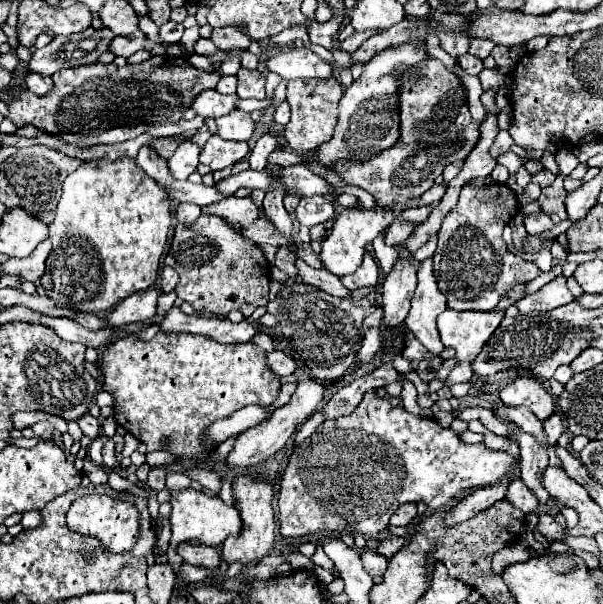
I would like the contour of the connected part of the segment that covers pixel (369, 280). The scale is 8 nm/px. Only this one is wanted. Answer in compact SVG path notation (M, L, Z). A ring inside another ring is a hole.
M365 253L365 259L361 263L361 267L353 273L353 275L347 275L345 279L341 279L343 285L347 289L359 289L359 287L375 287L377 281L379 281L379 267L375 263L375 259Z

